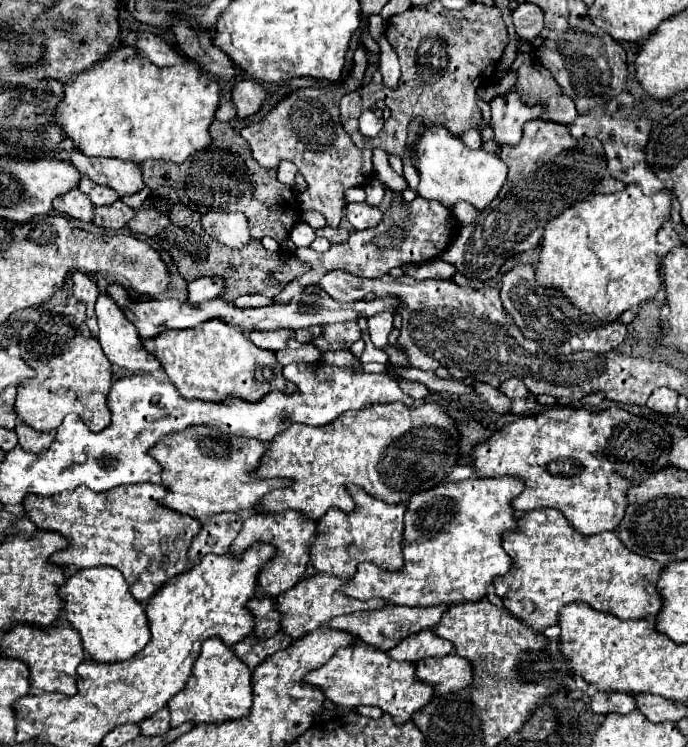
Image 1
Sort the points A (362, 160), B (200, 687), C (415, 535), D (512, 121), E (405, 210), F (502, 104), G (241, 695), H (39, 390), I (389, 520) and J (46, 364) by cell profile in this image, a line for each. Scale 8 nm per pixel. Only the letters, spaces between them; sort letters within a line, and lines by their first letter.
A
B G
C
D F
E
H J
I

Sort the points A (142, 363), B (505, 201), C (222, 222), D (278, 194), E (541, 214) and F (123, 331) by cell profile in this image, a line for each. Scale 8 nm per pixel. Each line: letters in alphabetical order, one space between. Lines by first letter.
A F
B E
C
D

